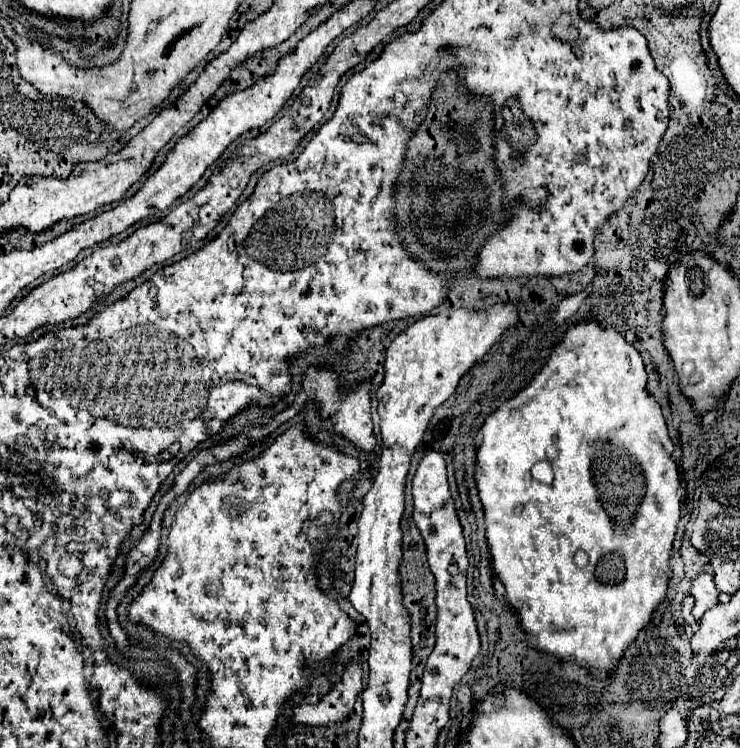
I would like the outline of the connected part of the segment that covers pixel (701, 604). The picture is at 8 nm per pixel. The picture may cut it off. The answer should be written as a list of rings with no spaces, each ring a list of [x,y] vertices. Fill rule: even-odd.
[[[699,572],[697,578],[691,582],[691,594],[695,596],[695,608],[693,616],[701,618],[703,610],[709,610],[717,604],[717,588],[713,584],[713,574],[711,572]]]

